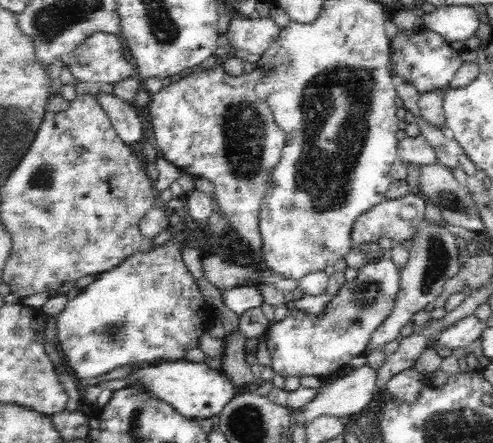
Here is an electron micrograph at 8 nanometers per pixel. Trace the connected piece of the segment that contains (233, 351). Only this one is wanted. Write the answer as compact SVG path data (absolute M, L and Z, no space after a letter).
M240 330L232 332L226 338L226 356L221 360L223 374L237 391L243 391L250 382L255 380L250 364L246 362L246 340L240 334Z

